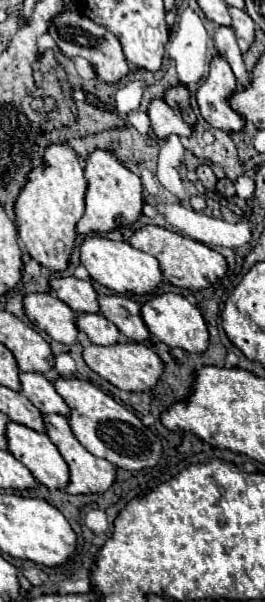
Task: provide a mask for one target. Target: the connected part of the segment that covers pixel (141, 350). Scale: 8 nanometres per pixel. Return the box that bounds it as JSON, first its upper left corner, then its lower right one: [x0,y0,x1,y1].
[84,343,164,391]

